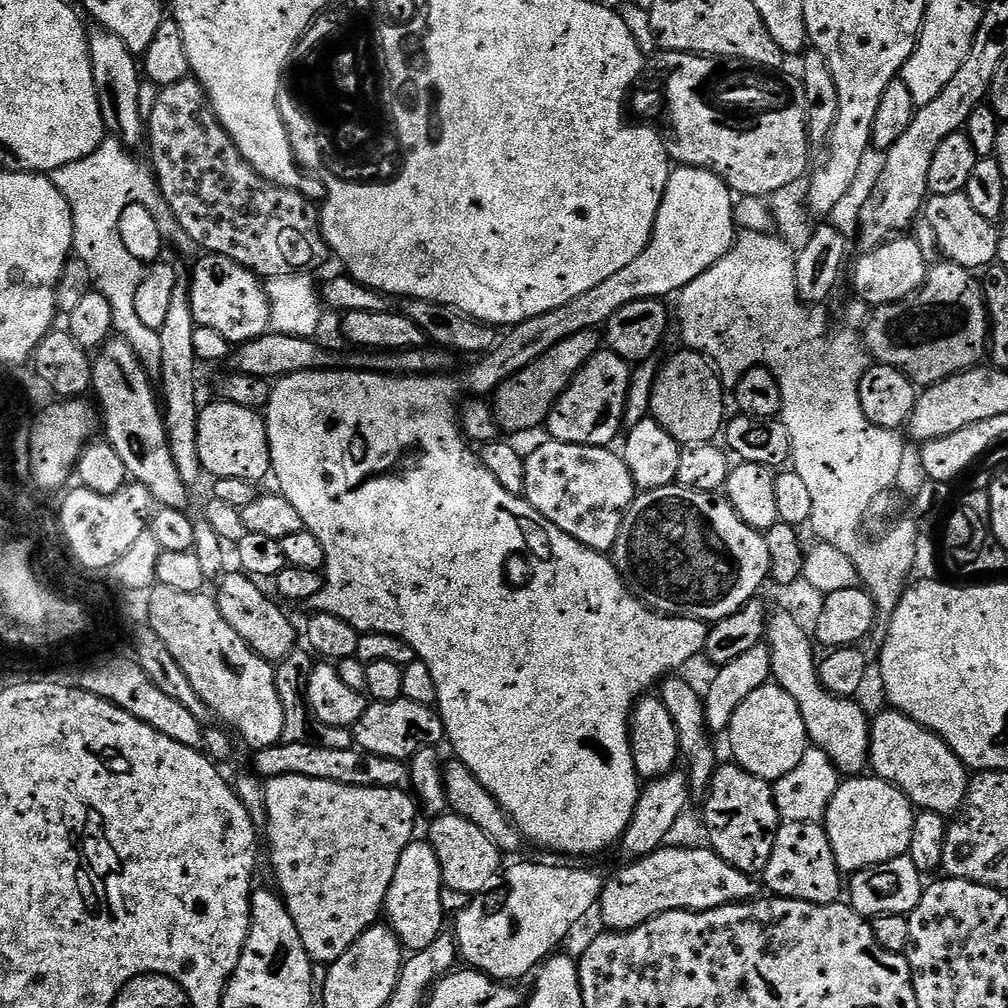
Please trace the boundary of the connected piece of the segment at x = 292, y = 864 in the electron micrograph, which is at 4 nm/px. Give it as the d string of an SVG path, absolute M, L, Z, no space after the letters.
M286 774L282 778L267 781L264 786L264 805L268 822L268 856L272 859L272 872L276 875L275 887L282 893L282 899L288 908L290 918L294 918L294 926L298 926L298 934L302 938L302 946L306 946L306 954L318 964L332 964L366 931L373 927L376 920L381 919L384 903L388 897L390 886L394 882L394 870L398 870L398 858L402 858L402 850L412 843L416 828L416 812L418 804L405 789L402 788L359 788L358 786L342 786L338 782L322 782L318 778L304 778L298 774Z

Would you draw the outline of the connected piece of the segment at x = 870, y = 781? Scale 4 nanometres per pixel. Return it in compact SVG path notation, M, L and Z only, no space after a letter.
M856 774L840 783L822 823L830 838L830 850L834 850L836 865L840 867L841 873L851 874L861 872L863 868L873 868L882 862L890 862L899 856L906 856L910 838L914 834L915 821L916 812L912 801L895 786L878 779L875 774Z

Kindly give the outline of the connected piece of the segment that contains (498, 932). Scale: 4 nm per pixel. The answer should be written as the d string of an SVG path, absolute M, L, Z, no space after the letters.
M512 864L503 869L502 881L504 885L493 887L491 890L479 893L475 898L469 899L466 910L462 910L455 917L456 920L456 932L454 931L454 939L458 949L458 956L461 961L464 960L469 969L483 972L485 976L492 977L497 982L520 982L524 975L535 973L539 969L540 965L548 959L549 956L553 955L557 951L556 948L568 935L572 932L572 927L587 914L588 911L595 909L600 903L600 895L604 889L605 877L599 876L596 872L591 872L588 868L563 868L560 864Z

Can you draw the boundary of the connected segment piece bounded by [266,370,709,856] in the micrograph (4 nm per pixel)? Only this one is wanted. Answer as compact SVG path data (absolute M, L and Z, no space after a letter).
M317 370L315 372L295 372L289 376L279 377L275 381L272 396L268 399L268 407L266 409L268 441L270 442L270 458L272 459L274 480L276 476L277 482L281 484L277 485L282 489L285 498L298 509L298 514L302 514L302 522L305 529L312 532L314 538L318 538L318 542L322 542L322 550L326 550L326 562L322 569L324 581L320 592L310 601L310 608L312 608L311 611L313 613L329 612L331 616L339 616L340 619L361 634L365 632L381 632L410 642L410 646L416 652L418 659L426 662L426 666L430 666L430 675L434 678L434 686L438 686L438 698L436 699L435 707L438 709L444 723L444 734L447 743L449 745L452 743L452 748L456 751L453 752L455 759L462 761L470 770L470 774L474 774L474 778L478 778L478 782L482 782L482 786L486 786L486 790L490 790L490 794L500 803L502 810L515 824L521 837L527 843L529 840L530 843L537 844L540 848L549 848L550 851L561 852L564 856L592 856L595 852L600 852L603 848L610 847L611 844L613 847L619 841L628 828L630 818L634 814L634 806L640 797L642 781L636 775L636 767L632 757L632 743L628 737L628 721L632 719L632 710L636 707L636 701L649 690L655 689L661 678L667 677L669 674L679 673L683 664L690 663L696 655L699 657L703 653L709 625L689 616L665 616L662 612L653 612L648 605L643 604L629 590L620 576L620 571L617 570L616 565L612 563L605 553L595 552L592 548L582 546L582 542L578 542L574 538L570 538L570 534L558 530L558 526L554 526L554 522L542 518L542 514L538 514L538 510L534 510L534 506L530 506L523 496L515 496L507 492L502 486L498 486L494 474L490 474L490 470L486 470L486 466L480 463L479 455L474 451L473 445L466 439L461 425L457 423L456 395L460 392L460 384L458 381L451 380L450 377L444 375L393 376L383 372L365 372L363 370Z

